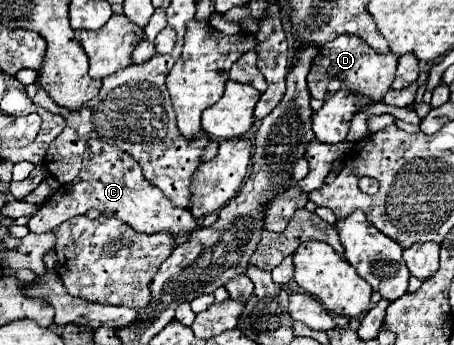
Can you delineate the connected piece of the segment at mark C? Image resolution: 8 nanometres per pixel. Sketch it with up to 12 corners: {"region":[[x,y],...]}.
{"region":[[88,139],[78,177],[30,219],[48,233],[98,209],[140,233],[196,229],[130,155]]}

